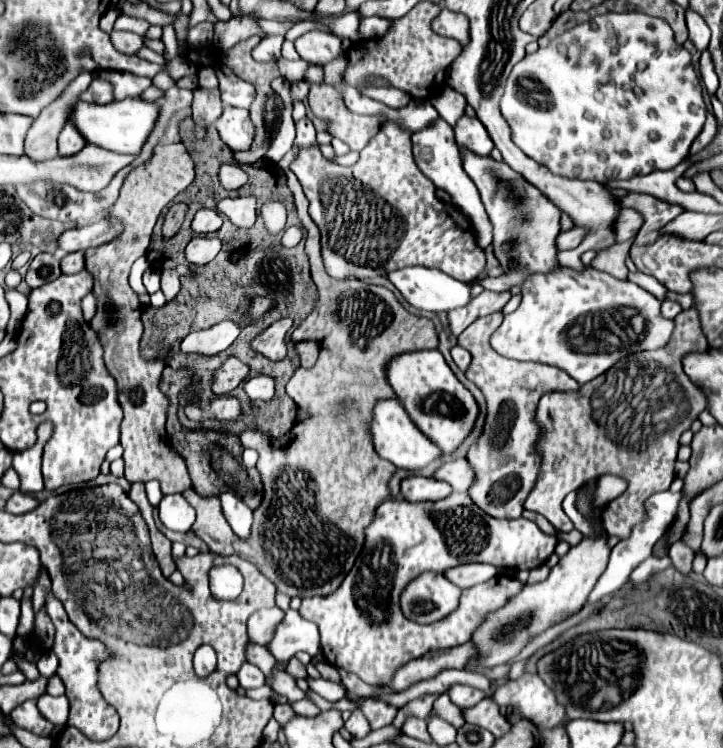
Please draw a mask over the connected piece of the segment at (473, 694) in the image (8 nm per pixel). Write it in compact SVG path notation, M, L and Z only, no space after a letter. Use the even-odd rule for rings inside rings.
M453 686L453 688L449 688L449 698L451 698L451 702L455 704L455 706L459 706L459 708L471 708L473 704L477 704L477 702L481 702L483 700L483 696L485 696L485 692L483 690L477 690L477 688L471 688L471 686Z

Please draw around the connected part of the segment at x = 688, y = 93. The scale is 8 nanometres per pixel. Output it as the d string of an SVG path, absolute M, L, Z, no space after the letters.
M641 12L601 14L601 16L591 18L589 22L583 22L579 26L571 28L569 32L563 32L547 48L539 48L535 54L525 56L511 70L511 74L507 78L505 94L501 98L501 114L507 120L507 124L511 126L513 142L529 158L533 158L535 162L547 166L555 174L561 174L561 176L567 176L567 178L595 180L595 182L629 180L629 178L639 176L639 174L649 174L653 170L667 170L667 168L677 166L689 154L689 146L693 144L693 140L701 132L703 122L705 122L705 112L707 112L707 106L705 106L705 100L703 100L699 78L697 78L697 74L693 70L693 64L691 64L691 54L673 40L673 30L669 28L669 24L665 20L653 18L653 16L647 16L647 14L641 14Z

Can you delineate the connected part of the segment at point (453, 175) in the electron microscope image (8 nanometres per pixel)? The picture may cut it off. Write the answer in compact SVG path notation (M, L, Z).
M437 120L427 130L415 132L411 136L411 140L413 140L413 156L415 156L415 162L417 162L419 170L439 190L445 190L447 194L451 194L452 203L471 222L471 226L475 230L475 236L477 236L477 244L485 249L492 243L493 227L489 218L487 218L487 212L485 212L483 204L481 204L481 198L479 198L479 192L477 192L475 184L469 180L469 176L465 176L465 170L461 168L461 154L459 154L459 146L455 142L455 136L453 136L453 128L449 124L445 124L445 120Z

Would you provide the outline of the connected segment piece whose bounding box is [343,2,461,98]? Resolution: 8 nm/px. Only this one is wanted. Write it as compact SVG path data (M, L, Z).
M433 2L415 4L411 12L391 20L389 32L385 32L385 36L351 44L347 50L347 68L343 74L345 82L353 88L359 88L363 86L365 78L377 76L385 78L389 86L399 88L413 98L431 96L433 92L441 90L445 86L445 72L459 56L461 44L455 38L445 38L431 30L431 20L437 16L437 12L439 6Z

